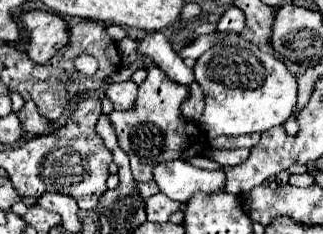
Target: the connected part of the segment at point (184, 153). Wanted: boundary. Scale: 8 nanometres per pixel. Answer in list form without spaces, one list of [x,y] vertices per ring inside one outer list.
[[[149,67],[147,69],[147,79],[139,85],[139,97],[133,105],[133,109],[129,111],[111,111],[109,119],[111,125],[117,131],[117,139],[119,139],[119,147],[127,153],[129,161],[131,161],[131,171],[133,177],[139,183],[147,183],[153,181],[153,169],[159,163],[171,161],[171,159],[181,159],[181,161],[189,161],[193,157],[205,157],[209,151],[209,139],[205,137],[205,133],[201,133],[201,129],[197,129],[197,123],[187,121],[181,113],[181,105],[189,99],[191,91],[187,85],[177,85],[177,81],[169,81],[165,77],[165,73],[161,73],[161,69],[157,67]]]

